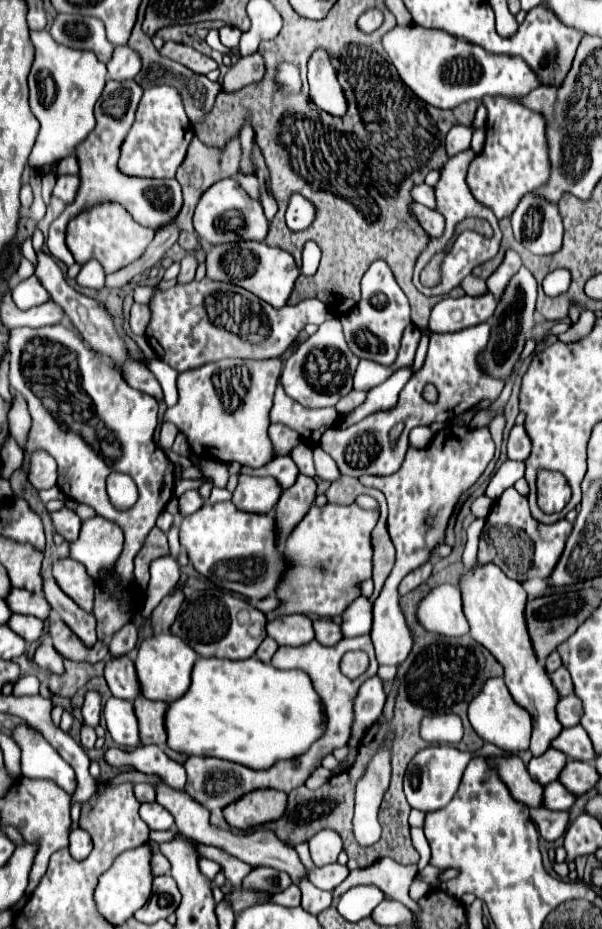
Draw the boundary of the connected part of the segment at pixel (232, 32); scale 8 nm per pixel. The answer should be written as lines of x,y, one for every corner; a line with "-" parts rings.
222,26
220,30
220,42
226,46
226,48
236,48
238,42
240,42
240,30
236,26

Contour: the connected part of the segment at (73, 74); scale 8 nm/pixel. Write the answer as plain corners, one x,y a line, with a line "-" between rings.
30,30
30,42
34,44
34,64
28,76
30,108
40,122
30,166
40,170
44,164
72,156
74,148
94,130
94,104
104,90
106,64
102,64
94,52
64,48
54,42
48,30

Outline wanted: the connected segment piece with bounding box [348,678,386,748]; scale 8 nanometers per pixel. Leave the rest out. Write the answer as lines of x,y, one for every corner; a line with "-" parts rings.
370,678
360,686
360,692
354,698
354,724
352,724
352,738
348,740
350,748
358,748
360,738
364,732
378,720
382,714
386,696
382,688
382,680

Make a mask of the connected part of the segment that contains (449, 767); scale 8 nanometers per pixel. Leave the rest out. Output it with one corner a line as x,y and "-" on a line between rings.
485,743
480,750
475,752
461,752
456,750
454,746
426,746
412,758
412,762
406,768
406,774
404,774
406,800
412,808
422,810
422,812
440,810
454,798
454,794
460,786
460,780
462,780
462,772
472,758
478,756
504,757
510,754
511,752
502,750
491,743

